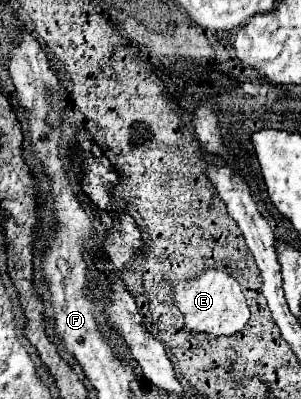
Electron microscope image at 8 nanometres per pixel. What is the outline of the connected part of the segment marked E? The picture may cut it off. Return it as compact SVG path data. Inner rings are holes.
M206 269L194 281L180 281L178 285L172 285L172 299L184 315L184 325L194 333L228 337L240 333L250 319L250 311L238 281L218 269Z

